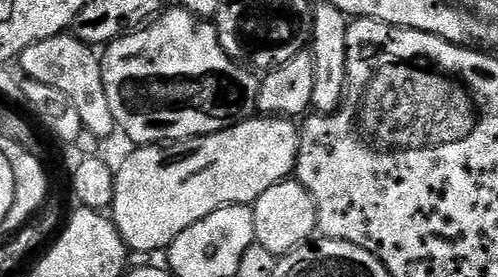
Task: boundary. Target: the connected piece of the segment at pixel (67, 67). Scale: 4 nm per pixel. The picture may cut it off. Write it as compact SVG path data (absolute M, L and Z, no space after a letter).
M62 32L57 37L42 39L26 47L26 51L22 51L18 58L19 65L27 80L41 81L50 87L58 87L58 91L62 91L62 95L66 95L66 99L74 103L78 115L82 115L84 128L94 131L96 137L107 139L111 133L117 132L114 111L110 111L106 87L102 87L100 57L93 46L82 43L67 32Z

